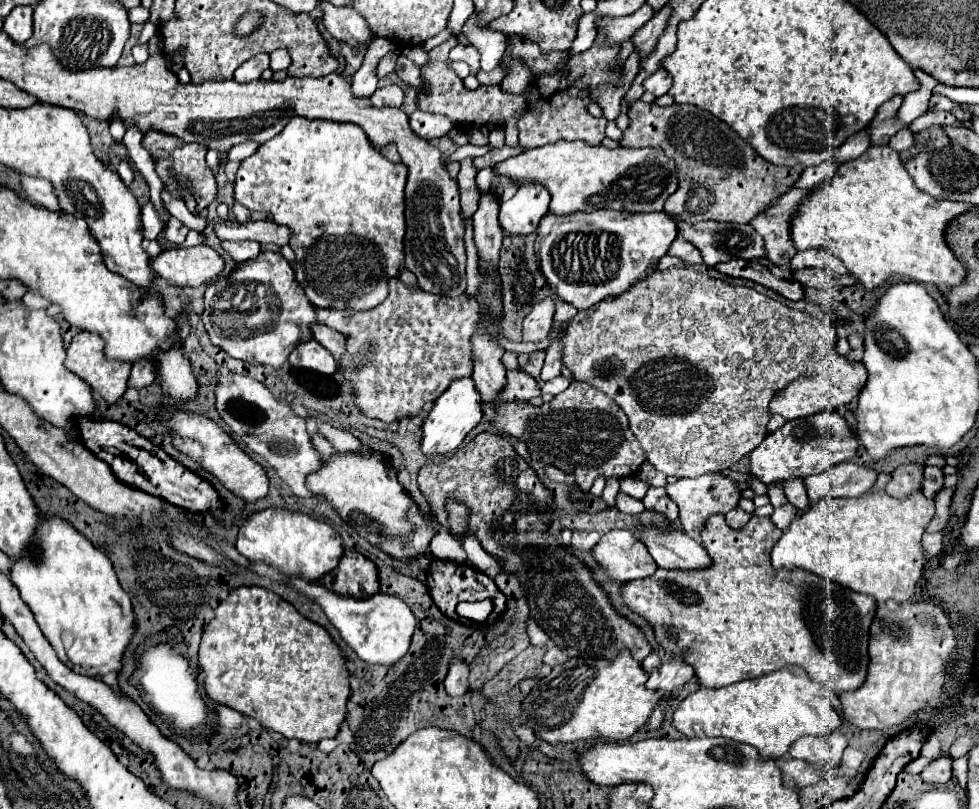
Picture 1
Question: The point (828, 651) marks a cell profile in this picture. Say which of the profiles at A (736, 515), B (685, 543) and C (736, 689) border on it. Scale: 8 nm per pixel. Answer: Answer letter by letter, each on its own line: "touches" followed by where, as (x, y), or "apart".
A: touches (736, 529)
B: touches (693, 569)
C: touches (764, 675)

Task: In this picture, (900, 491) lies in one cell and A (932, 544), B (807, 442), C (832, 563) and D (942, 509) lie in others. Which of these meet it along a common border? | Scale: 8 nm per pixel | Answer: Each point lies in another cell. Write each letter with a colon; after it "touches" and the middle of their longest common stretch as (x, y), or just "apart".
A: apart
B: apart
C: touches (902, 498)
D: apart

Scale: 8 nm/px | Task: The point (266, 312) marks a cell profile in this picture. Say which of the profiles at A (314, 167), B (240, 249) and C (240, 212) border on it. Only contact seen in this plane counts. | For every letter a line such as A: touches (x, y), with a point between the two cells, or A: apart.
A: touches (302, 288)
B: touches (251, 258)
C: apart

